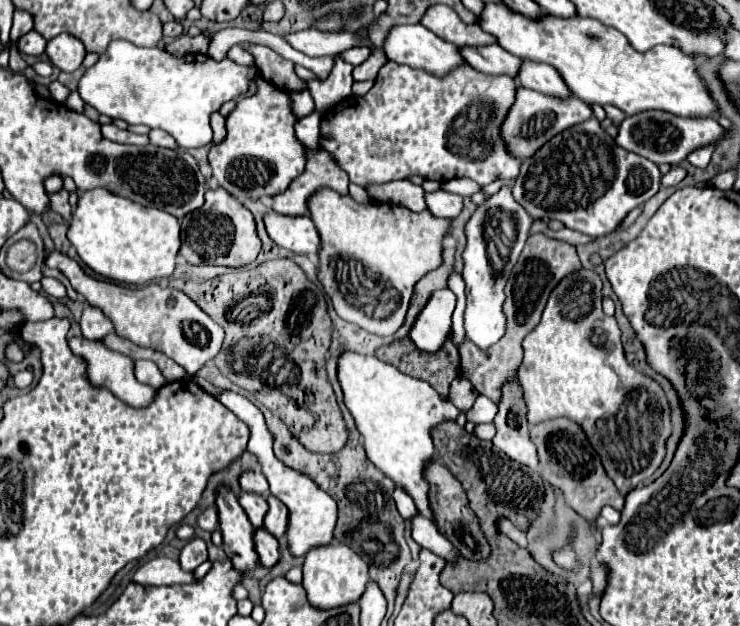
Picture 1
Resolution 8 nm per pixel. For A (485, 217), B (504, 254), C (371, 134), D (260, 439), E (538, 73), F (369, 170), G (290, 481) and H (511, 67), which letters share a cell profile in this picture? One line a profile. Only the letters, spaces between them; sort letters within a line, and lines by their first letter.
A B
C F
D G
E
H

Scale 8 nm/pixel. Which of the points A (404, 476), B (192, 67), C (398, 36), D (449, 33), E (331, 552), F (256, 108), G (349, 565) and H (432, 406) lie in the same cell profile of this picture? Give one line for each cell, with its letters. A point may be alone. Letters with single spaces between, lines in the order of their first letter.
A H
B
C
D
E G
F

